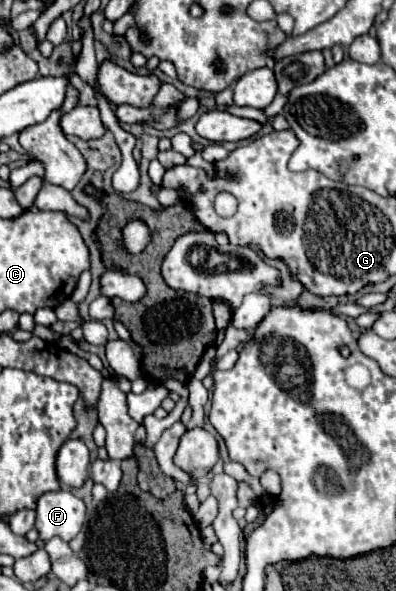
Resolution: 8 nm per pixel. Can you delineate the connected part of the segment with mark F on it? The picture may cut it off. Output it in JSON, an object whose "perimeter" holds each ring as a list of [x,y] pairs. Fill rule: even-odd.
{"perimeter":[[[59,489],[39,497],[35,529],[43,541],[51,537],[63,537],[71,541],[83,527],[85,503],[69,489]]]}

